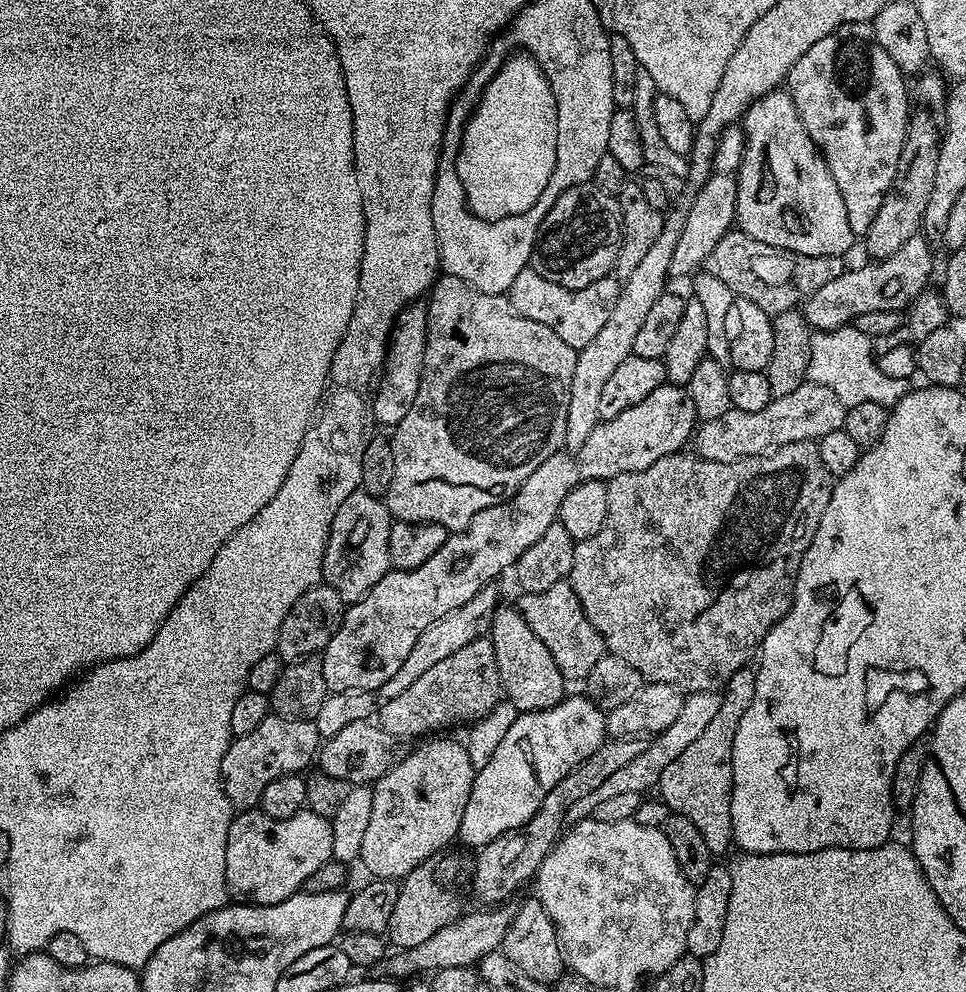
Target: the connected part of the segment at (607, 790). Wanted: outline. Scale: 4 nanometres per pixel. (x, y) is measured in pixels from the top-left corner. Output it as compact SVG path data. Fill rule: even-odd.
M716 690L687 693L684 697L682 714L678 714L677 720L671 726L666 726L666 730L662 730L659 736L649 739L642 754L638 754L638 758L634 758L629 764L622 766L622 770L618 770L612 777L606 778L606 782L602 782L602 786L598 786L598 790L593 790L592 793L585 794L579 802L574 802L574 806L570 806L569 821L589 819L592 811L613 794L643 793L644 788L655 789L662 778L662 770L666 770L666 766L670 766L670 762L674 762L674 758L678 758L678 754L682 754L706 731L706 725L713 720L718 710L720 698L721 693Z

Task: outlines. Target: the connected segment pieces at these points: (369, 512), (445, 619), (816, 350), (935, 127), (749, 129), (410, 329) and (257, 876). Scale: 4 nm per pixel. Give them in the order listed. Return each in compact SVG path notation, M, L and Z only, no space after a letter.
M363 490L350 494L350 498L338 506L322 558L322 580L338 590L345 605L359 604L360 599L392 568L390 530L393 523L387 503Z
M495 583L486 584L482 590L478 590L478 594L474 594L474 598L470 598L470 602L458 606L458 610L450 610L450 614L438 618L438 622L430 622L430 626L422 630L418 642L414 642L414 650L410 650L406 662L398 666L398 674L393 674L387 682L382 682L382 686L376 689L374 695L377 701L383 702L402 694L402 690L407 690L417 678L426 674L430 666L450 658L450 654L462 650L462 646L470 646L470 642L487 637L492 626L492 615L501 603L500 592L496 587Z
M845 326L843 328L835 328L829 332L816 332L810 342L810 366L808 367L808 380L813 384L821 384L830 390L834 390L834 394L838 394L838 398L843 402L845 409L858 406L858 402L878 402L886 409L891 409L892 405L897 404L903 396L910 390L909 381L902 378L890 378L889 375L884 374L880 369L877 357L874 355L874 340L873 337L862 334L862 330L858 330L855 326Z
M920 106L908 118L906 134L902 142L902 154L898 154L898 170L894 174L894 182L890 182L890 190L886 190L886 198L882 198L882 206L878 206L878 215L870 222L870 230L862 237L862 244L873 261L890 258L910 238L921 231L926 206L930 202L930 193L934 191L934 174L938 174L938 154L942 137L939 125L928 112Z
M775 90L758 98L742 117L742 131L746 137L742 162L736 178L736 224L739 231L744 232L750 238L758 238L758 242L766 242L766 246L778 246L786 250L794 250L798 254L814 254L815 256L835 256L837 254L848 254L854 243L854 237L850 230L850 218L846 218L846 202L842 202L842 190L838 190L838 182L830 174L828 164L824 161L823 154L810 138L810 134L804 128L804 121L800 115L800 109L794 106L792 95L786 90Z
M405 310L396 318L396 327L392 330L392 338L388 346L388 357L384 360L382 375L372 394L371 410L377 425L395 429L397 424L406 418L410 406L414 406L414 398L418 394L420 375L424 369L424 329L428 320L412 320L411 314Z
M259 807L240 810L233 815L232 825L228 831L226 838L226 882L228 883L229 893L233 897L239 898L244 902L254 904L277 904L286 898L290 898L296 892L301 891L306 882L306 878L310 878L310 874L314 874L314 870L318 870L318 866L322 866L327 860L332 859L332 821L327 816L319 816L307 810L294 814L290 818L270 818L266 813L260 811Z

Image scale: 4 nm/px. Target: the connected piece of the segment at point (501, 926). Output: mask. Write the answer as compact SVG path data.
M500 906L495 910L480 911L484 912L470 913L469 911L461 915L460 919L455 920L450 926L446 926L446 930L438 930L438 934L426 938L426 942L421 942L419 946L413 948L403 949L397 955L400 956L396 960L397 970L435 974L442 968L470 968L479 965L483 956L497 951L503 945L506 930L510 930L516 908Z

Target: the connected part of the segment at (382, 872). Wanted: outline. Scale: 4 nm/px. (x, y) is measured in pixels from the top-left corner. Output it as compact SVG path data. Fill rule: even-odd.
M432 738L424 744L421 748L416 748L412 753L401 755L397 760L396 765L388 771L380 780L376 781L372 788L374 794L374 806L370 813L370 823L366 825L366 834L362 834L362 850L360 851L359 863L364 864L364 868L369 873L369 877L377 880L395 880L397 882L404 879L410 874L410 870L414 870L422 862L426 862L426 858L435 856L447 849L451 840L455 841L460 835L460 827L462 826L462 814L466 814L466 802L470 802L470 790L472 783L476 777L476 769L472 767L470 762L470 754L466 754L463 743L458 739L456 740L436 740L440 738Z

